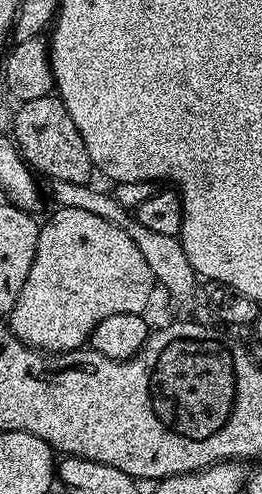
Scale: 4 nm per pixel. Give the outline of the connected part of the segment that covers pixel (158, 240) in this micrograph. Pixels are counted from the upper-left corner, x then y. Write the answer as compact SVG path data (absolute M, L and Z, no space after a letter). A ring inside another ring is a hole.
M62 180L50 181L49 187L51 187L51 194L58 207L90 211L91 214L96 214L99 218L104 218L123 229L139 247L139 252L146 259L147 266L151 268L158 285L160 287L162 285L177 303L187 304L194 298L197 275L191 267L190 260L187 258L178 237L156 233L155 230L148 229L137 220L130 209L121 206L108 191L101 192L93 189L93 186L89 184L63 182Z

